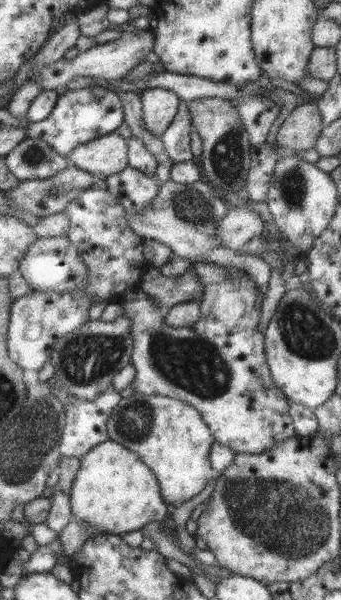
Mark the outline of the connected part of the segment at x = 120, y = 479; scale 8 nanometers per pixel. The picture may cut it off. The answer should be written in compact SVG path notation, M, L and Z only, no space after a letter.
M109 439L96 444L80 458L80 468L68 492L68 501L72 518L114 535L140 530L150 522L162 524L169 511L153 473L134 452Z

